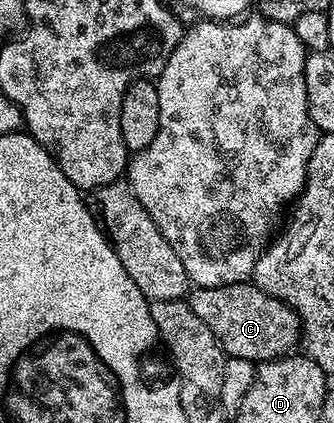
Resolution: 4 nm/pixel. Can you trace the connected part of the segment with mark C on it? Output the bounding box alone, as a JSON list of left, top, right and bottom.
[187,280,303,364]

